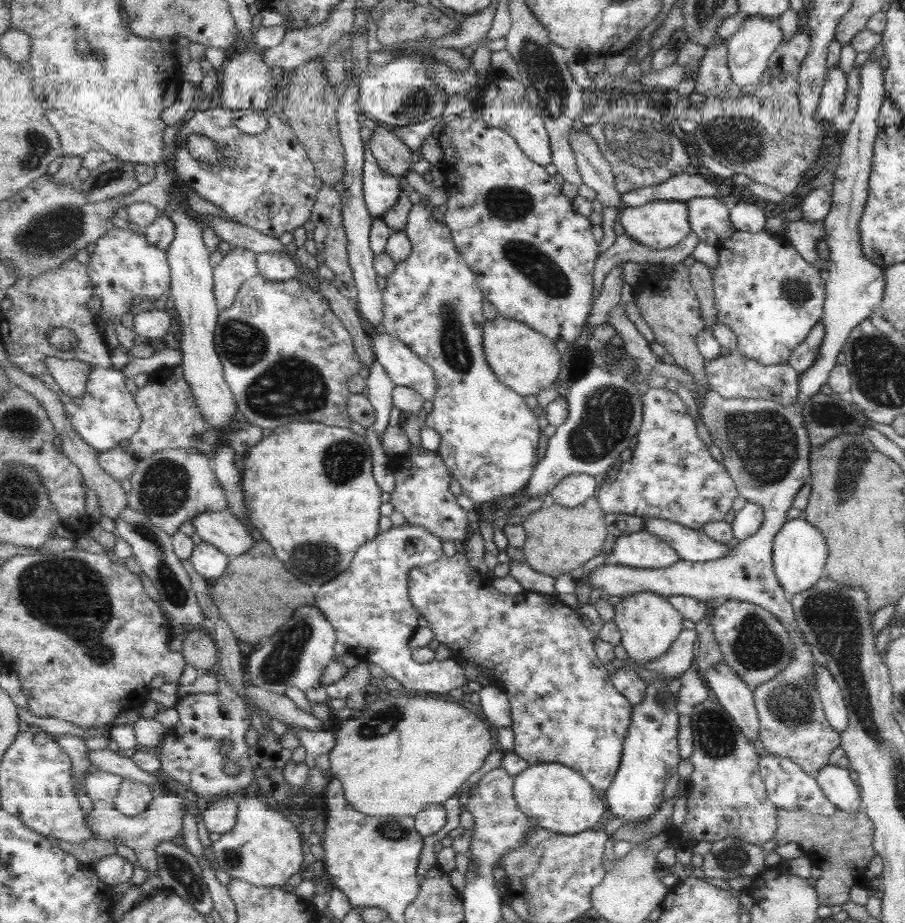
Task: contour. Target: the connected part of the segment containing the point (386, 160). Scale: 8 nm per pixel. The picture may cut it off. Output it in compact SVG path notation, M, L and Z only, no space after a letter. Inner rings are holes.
M378 124L368 142L379 166L393 176L404 178L411 170L416 154L391 129Z

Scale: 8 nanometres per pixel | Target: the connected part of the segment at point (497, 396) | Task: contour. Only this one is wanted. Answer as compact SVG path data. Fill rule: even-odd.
M415 203L409 213L408 223L404 231L412 242L411 257L403 262L398 262L395 272L386 278L387 285L385 290L383 290L384 330L393 336L399 337L399 340L402 340L409 348L412 348L415 354L421 360L428 362L435 371L435 376L438 380L438 391L436 392L436 397L429 404L428 414L424 423L429 428L435 429L440 435L441 439L437 452L443 458L443 461L446 462L451 475L461 483L463 494L473 500L480 508L488 510L507 497L513 497L513 494L517 494L522 488L528 487L539 460L537 458L537 448L540 448L539 436L541 436L541 428L539 428L539 420L537 420L538 415L525 404L522 393L515 392L515 389L509 388L498 379L497 373L494 372L494 369L487 362L486 349L484 348L484 324L487 319L483 316L483 300L485 300L486 295L483 292L482 285L479 283L478 273L467 264L462 254L459 253L449 225L444 220L437 220L433 216L433 212L427 210L425 206Z

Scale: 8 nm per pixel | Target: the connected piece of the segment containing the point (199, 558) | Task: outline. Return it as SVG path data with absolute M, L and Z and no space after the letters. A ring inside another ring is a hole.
M202 541L194 546L189 560L194 569L212 583L225 574L230 559L227 553L221 552L215 545Z

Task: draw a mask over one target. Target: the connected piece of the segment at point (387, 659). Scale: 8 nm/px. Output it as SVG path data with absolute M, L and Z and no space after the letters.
M404 524L397 528L391 527L369 543L359 547L351 566L337 579L316 587L315 594L318 602L316 605L334 625L338 642L347 647L348 652L354 654L362 664L371 663L380 666L387 673L388 680L394 678L401 684L401 692L409 690L409 692L425 692L433 696L441 696L449 694L451 690L463 688L468 682L466 670L458 664L457 660L445 659L433 663L419 663L414 659L412 649L409 648L409 640L419 628L422 615L411 601L410 570L437 562L443 556L443 540L440 536L418 525Z

